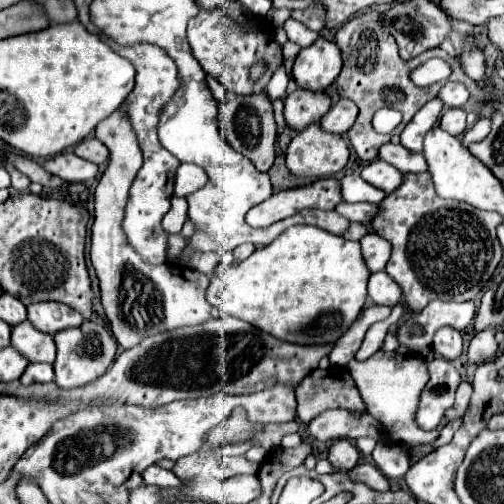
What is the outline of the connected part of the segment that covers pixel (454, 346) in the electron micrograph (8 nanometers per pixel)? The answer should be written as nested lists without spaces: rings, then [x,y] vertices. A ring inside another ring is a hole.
[[[441,327],[433,337],[433,351],[449,361],[461,355],[461,345],[463,345],[461,333],[457,333],[457,329],[453,327]]]

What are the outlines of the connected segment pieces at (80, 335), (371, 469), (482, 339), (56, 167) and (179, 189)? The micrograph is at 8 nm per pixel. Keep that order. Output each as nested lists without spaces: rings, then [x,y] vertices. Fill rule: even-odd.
[[[85,321],[81,327],[71,327],[55,333],[55,345],[57,345],[57,359],[53,363],[53,369],[55,369],[55,383],[61,389],[81,387],[101,377],[109,369],[117,353],[115,337],[95,321]]]
[[[371,463],[357,465],[357,467],[353,467],[347,475],[349,475],[349,479],[353,479],[353,481],[357,481],[357,483],[365,483],[365,485],[369,485],[369,487],[377,487],[377,475],[379,475],[381,487],[383,487],[383,483],[385,483],[385,489],[389,487],[389,485],[387,485],[387,479],[385,479],[381,473],[377,473],[377,467],[371,465]]]
[[[483,331],[481,335],[475,335],[469,343],[467,363],[469,365],[481,365],[485,361],[495,359],[499,351],[499,343],[493,339],[493,331]]]
[[[59,153],[55,157],[51,157],[45,165],[43,165],[49,173],[61,177],[63,181],[69,183],[85,183],[95,179],[97,175],[97,165],[91,161],[85,161],[81,157],[77,157],[75,153]]]
[[[181,163],[179,171],[175,175],[175,195],[187,197],[189,193],[205,187],[207,181],[209,181],[209,177],[207,177],[205,169],[201,169],[199,165]]]

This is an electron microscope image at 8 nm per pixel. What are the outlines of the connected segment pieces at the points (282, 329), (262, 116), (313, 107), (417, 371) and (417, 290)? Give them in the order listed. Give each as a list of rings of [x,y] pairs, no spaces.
[[[293,225],[283,231],[271,245],[253,251],[253,255],[239,265],[227,267],[219,263],[207,289],[207,299],[219,307],[221,313],[243,319],[277,339],[297,345],[335,343],[343,335],[343,329],[347,331],[359,317],[367,301],[369,275],[371,273],[363,261],[359,241],[347,241],[341,235],[327,233],[325,229],[313,225]]]
[[[263,89],[253,95],[227,93],[227,101],[221,105],[219,121],[221,121],[221,135],[225,135],[225,143],[229,143],[229,147],[233,147],[237,153],[245,155],[257,167],[257,171],[269,171],[275,159],[277,125],[267,91]]]
[[[297,87],[285,97],[285,121],[291,129],[301,131],[311,123],[319,123],[331,109],[331,99],[323,91],[307,91]]]
[[[377,351],[371,355],[367,361],[351,361],[347,365],[361,399],[367,405],[367,413],[371,413],[375,419],[379,419],[385,427],[389,427],[391,435],[395,441],[405,443],[407,447],[415,447],[419,443],[431,443],[437,441],[439,431],[421,431],[417,423],[413,421],[415,409],[417,409],[417,397],[421,393],[421,387],[427,383],[427,365],[421,363],[417,355],[401,355],[392,353],[383,353]]]
[[[407,173],[401,187],[379,203],[379,213],[371,221],[373,231],[393,245],[387,273],[399,283],[405,305],[421,311],[429,301],[471,301],[489,283],[503,257],[497,239],[501,215],[475,209],[461,201],[445,201],[435,193],[429,173]]]

